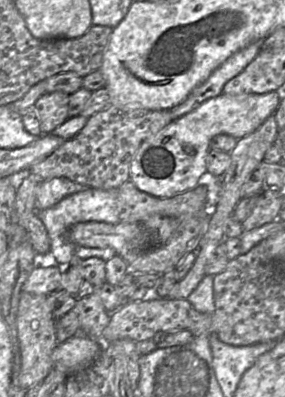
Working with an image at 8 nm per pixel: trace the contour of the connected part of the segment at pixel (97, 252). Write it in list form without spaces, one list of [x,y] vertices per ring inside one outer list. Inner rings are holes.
[[[88,187],[86,190],[71,194],[56,205],[37,211],[40,219],[43,221],[51,241],[50,254],[46,258],[46,262],[53,262],[59,266],[70,266],[76,260],[98,257],[105,261],[110,260],[117,255],[112,248],[90,248],[76,246],[70,240],[70,230],[73,225],[80,222],[105,222],[110,224],[118,224],[121,222],[117,207],[118,189],[96,189]]]

